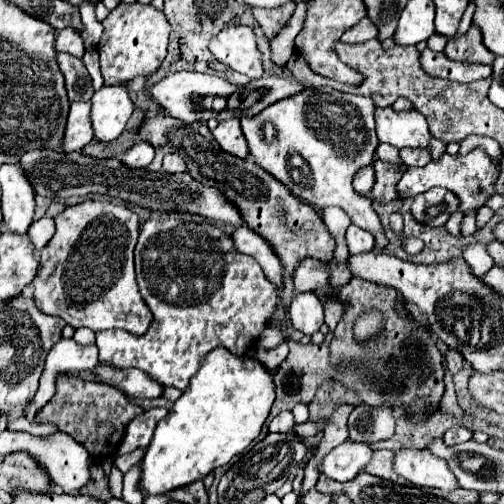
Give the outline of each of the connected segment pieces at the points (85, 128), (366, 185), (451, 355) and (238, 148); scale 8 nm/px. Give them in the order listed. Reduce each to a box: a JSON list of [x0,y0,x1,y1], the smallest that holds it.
[[64,101,94,151],[354,165,374,195],[446,349,464,373],[212,119,248,159]]

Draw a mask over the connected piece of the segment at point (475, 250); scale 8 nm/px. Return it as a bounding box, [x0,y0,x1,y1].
[464,243,494,273]

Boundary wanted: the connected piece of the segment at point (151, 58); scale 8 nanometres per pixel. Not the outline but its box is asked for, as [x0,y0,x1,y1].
[98,1,172,85]

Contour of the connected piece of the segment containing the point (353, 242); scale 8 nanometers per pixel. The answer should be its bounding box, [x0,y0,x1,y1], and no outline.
[346,225,372,253]

